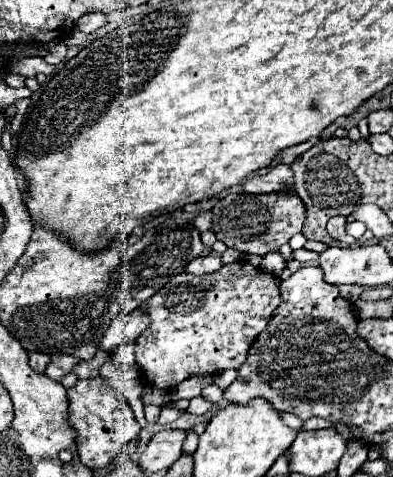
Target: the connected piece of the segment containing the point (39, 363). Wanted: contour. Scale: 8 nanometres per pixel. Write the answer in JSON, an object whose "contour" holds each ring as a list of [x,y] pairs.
{"contour":[[[29,353],[29,363],[31,363],[31,367],[35,369],[35,371],[45,371],[45,367],[47,367],[47,363],[49,363],[49,355],[45,355],[45,353]]]}

